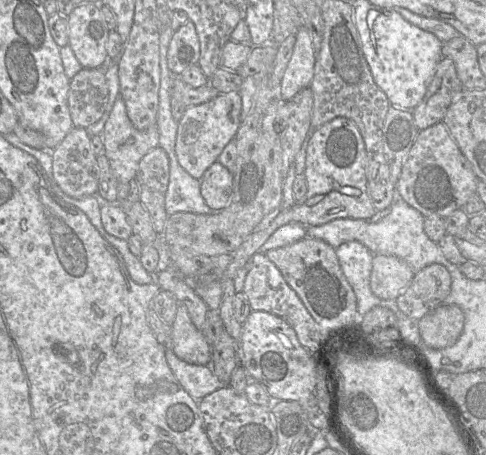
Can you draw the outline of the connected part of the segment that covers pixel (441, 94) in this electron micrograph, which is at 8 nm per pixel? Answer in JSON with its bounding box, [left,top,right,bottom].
[412,57,462,130]

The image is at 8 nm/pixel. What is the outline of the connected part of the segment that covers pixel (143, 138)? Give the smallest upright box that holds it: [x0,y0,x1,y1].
[102,96,159,182]

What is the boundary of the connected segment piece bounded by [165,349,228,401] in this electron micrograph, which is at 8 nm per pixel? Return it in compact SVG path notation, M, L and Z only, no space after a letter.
M173 349L165 350L165 357L168 366L170 367L176 379L179 381L179 383L185 389L185 391L196 401L201 400L203 397L221 388L222 386L228 386L228 385L223 385L223 383L213 372L210 365L198 365L198 364L188 363L180 359L174 353Z

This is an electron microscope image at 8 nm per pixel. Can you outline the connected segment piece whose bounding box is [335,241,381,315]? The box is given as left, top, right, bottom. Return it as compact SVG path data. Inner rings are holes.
M358 241L344 242L335 251L343 274L355 293L358 314L380 306L381 299L370 288L374 254Z

